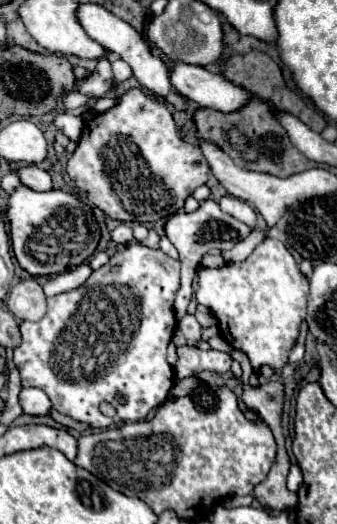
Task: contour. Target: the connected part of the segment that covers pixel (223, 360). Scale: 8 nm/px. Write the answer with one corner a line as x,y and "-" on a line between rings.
180,346
178,362
174,366
175,378
184,379
188,376
198,376
204,370
212,370
224,374
230,370
232,358
218,350
200,350
198,346

